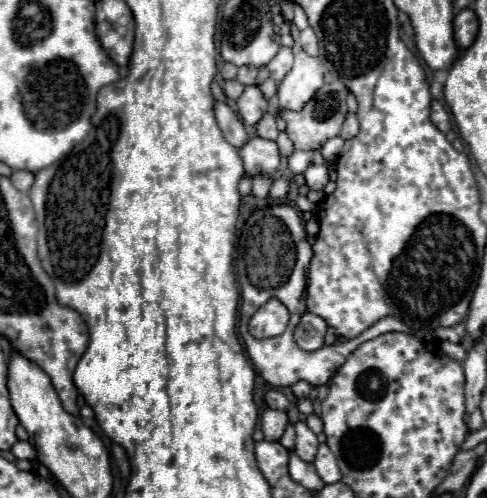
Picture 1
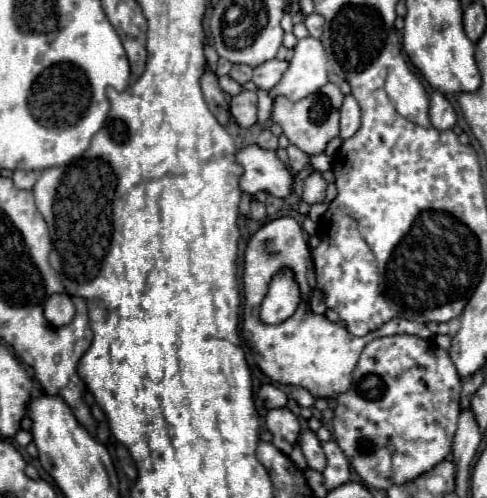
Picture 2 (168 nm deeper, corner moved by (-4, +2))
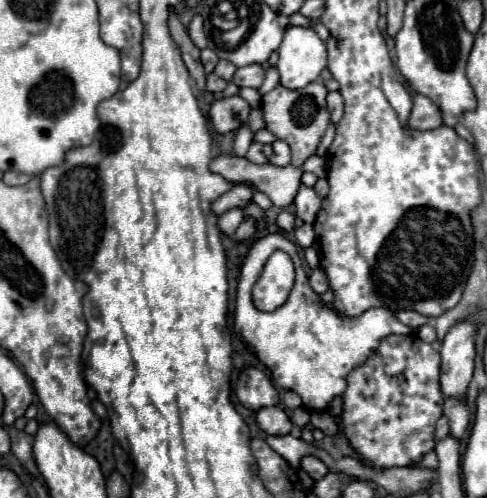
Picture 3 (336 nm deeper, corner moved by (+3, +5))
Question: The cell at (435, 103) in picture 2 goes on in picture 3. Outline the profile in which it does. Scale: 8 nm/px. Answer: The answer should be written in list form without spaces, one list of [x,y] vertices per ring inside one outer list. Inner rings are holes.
[[[414,95],[414,107],[412,107],[412,115],[410,115],[410,127],[412,129],[436,129],[442,127],[442,115],[440,109],[436,107],[436,103],[432,103],[432,99],[428,99],[426,95]]]

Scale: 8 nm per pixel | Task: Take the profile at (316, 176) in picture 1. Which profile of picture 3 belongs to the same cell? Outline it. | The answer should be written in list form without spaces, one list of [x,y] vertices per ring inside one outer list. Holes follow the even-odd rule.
[[[300,185],[298,195],[296,195],[296,199],[294,199],[296,217],[300,217],[300,219],[306,221],[306,223],[314,223],[316,213],[318,213],[318,209],[320,209],[320,203],[322,203],[322,199],[316,195],[314,187]]]

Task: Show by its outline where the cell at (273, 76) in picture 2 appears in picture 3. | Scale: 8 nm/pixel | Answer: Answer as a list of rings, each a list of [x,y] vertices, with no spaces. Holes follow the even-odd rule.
[[[254,63],[254,65],[246,65],[246,67],[238,69],[232,81],[238,87],[256,87],[258,89],[262,85],[262,81],[264,81],[264,75],[266,75],[264,67],[258,65],[258,63]]]

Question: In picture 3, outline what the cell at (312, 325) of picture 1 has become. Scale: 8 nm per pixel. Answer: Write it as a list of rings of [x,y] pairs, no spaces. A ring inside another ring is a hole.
[[[320,267],[312,269],[312,273],[310,273],[310,287],[312,287],[318,295],[322,295],[324,291],[328,291],[328,279],[326,279],[326,275],[324,275],[324,271],[322,271]]]

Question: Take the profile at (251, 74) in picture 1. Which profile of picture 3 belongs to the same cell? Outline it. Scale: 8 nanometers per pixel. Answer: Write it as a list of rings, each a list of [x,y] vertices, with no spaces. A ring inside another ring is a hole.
[[[220,61],[214,69],[214,73],[226,81],[232,81],[232,75],[236,73],[236,67],[230,63],[230,61]]]

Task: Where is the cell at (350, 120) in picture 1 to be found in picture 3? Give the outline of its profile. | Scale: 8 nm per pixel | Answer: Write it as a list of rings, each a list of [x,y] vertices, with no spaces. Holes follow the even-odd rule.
[[[338,91],[334,93],[328,93],[328,111],[332,113],[332,123],[338,125],[342,115],[344,115],[344,99]]]

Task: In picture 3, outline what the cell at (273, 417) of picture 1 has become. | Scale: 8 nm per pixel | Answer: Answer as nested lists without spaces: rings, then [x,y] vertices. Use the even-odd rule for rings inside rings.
[[[280,405],[262,407],[256,413],[256,421],[258,421],[260,429],[264,429],[268,435],[288,435],[292,429],[292,421]]]

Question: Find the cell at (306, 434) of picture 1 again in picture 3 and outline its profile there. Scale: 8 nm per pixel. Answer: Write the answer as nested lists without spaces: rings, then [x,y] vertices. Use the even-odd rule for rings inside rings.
[[[306,455],[306,457],[300,461],[300,465],[302,465],[302,469],[304,469],[314,481],[322,479],[322,477],[328,473],[328,467],[326,467],[318,457],[314,457],[314,455]]]

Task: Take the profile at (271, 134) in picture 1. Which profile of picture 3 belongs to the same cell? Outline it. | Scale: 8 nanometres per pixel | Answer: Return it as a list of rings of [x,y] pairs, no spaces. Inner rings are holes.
[[[252,141],[252,145],[250,145],[250,149],[248,149],[248,153],[246,153],[246,157],[252,161],[252,163],[266,163],[268,159],[264,157],[264,153],[262,153],[262,143],[258,143],[258,141]]]

